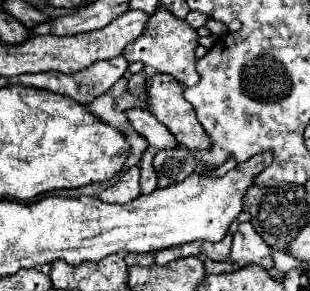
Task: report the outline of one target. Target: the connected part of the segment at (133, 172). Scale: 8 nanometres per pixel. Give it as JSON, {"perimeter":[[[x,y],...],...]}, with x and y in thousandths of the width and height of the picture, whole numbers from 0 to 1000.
{"perimeter":[[[423,570],[377,632],[365,632],[358,646],[332,653],[313,680],[332,694],[377,694],[377,701],[403,701],[416,687],[435,687],[448,674],[448,577]]]}

